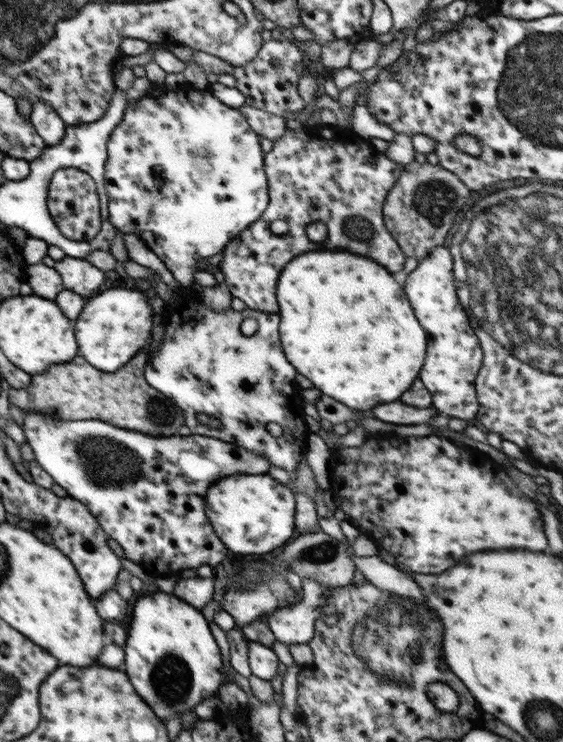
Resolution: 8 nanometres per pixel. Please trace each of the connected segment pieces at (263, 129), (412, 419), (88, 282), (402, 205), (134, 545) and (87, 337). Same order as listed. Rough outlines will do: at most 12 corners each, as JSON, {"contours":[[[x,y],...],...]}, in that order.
{"contours":[[[240,106],[252,130],[274,142],[286,132],[283,116]],[[400,402],[372,410],[374,418],[393,425],[428,423],[430,408],[410,408]],[[64,257],[54,266],[63,288],[87,298],[105,271],[86,259]],[[414,159],[386,197],[384,222],[408,258],[446,242],[475,193]],[[26,413],[35,461],[126,559],[227,555],[204,504],[264,454]],[[135,288],[87,298],[82,356],[116,372],[152,340],[154,312]]]}

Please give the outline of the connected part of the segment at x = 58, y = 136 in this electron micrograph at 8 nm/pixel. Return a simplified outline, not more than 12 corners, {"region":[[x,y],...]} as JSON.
{"region":[[32,99],[30,121],[49,146],[64,139],[66,124],[52,105]]}

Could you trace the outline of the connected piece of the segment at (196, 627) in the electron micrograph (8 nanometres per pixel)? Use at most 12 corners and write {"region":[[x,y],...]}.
{"region":[[141,594],[124,664],[165,724],[228,678],[204,616]]}

